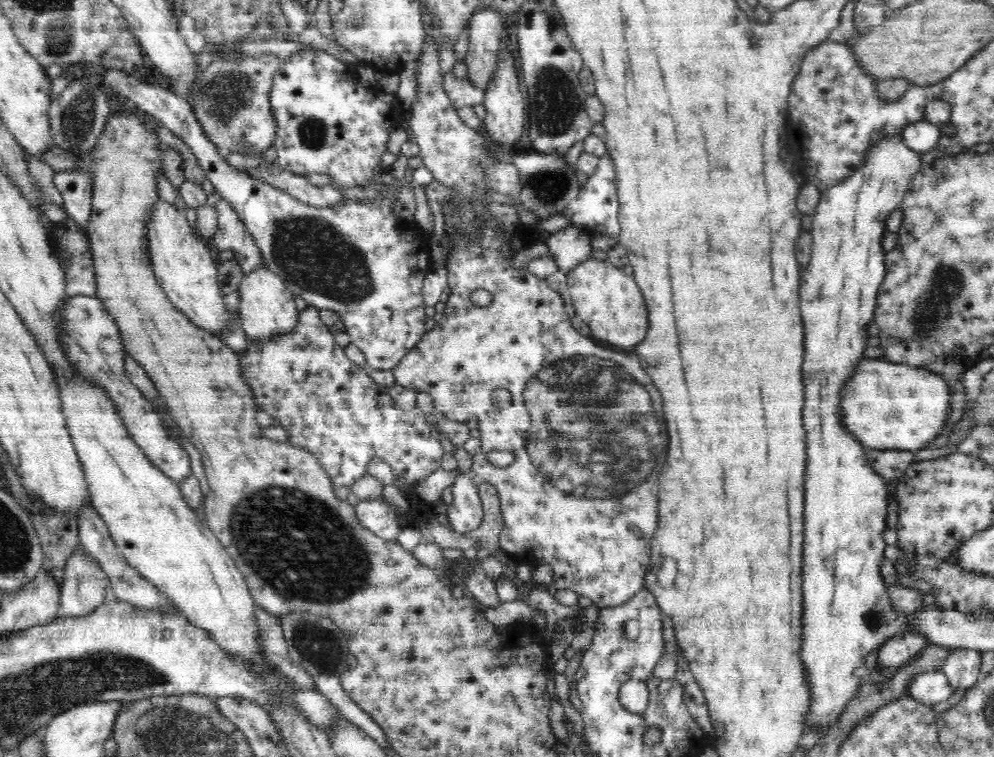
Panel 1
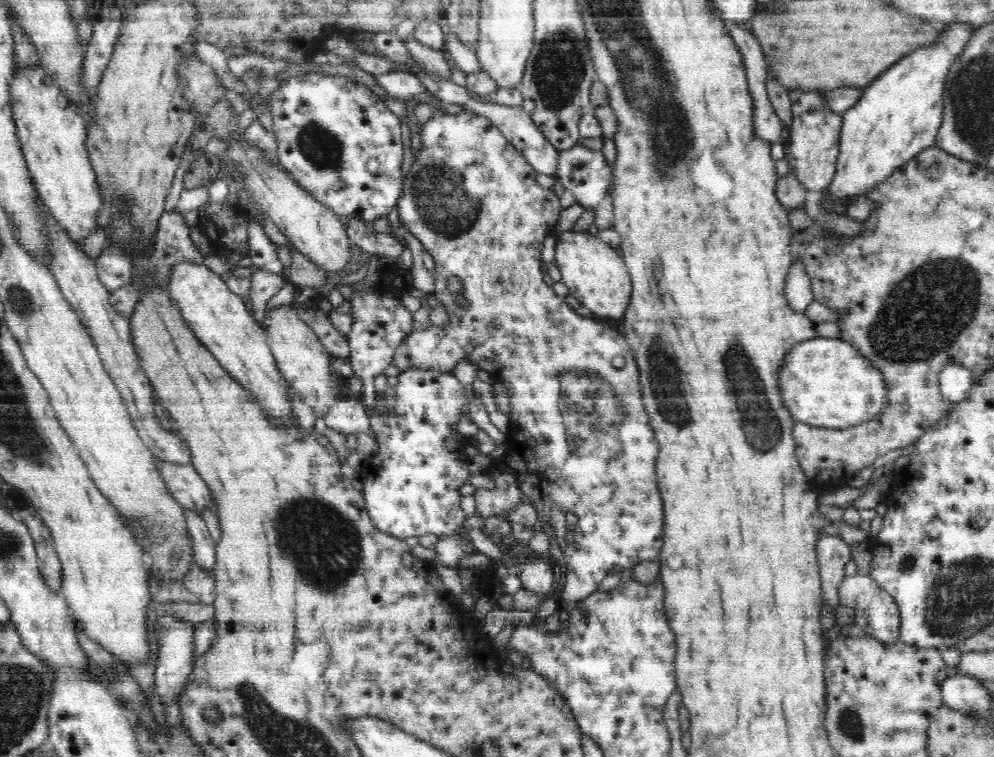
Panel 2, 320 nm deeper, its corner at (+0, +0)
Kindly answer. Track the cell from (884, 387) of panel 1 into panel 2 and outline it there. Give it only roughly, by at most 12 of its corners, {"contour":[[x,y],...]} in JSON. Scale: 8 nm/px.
{"contour":[[816,337],[783,358],[795,421],[848,428],[888,404],[849,343]]}

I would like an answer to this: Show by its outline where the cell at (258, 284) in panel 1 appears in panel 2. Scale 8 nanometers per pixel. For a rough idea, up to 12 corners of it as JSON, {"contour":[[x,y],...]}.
{"contour":[[291,305],[261,326],[282,377],[318,417],[338,402],[330,354]]}

